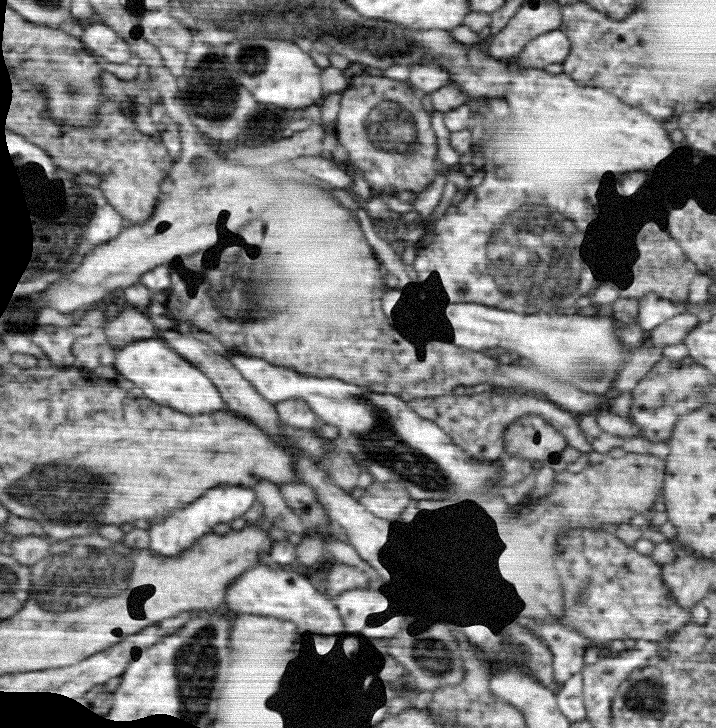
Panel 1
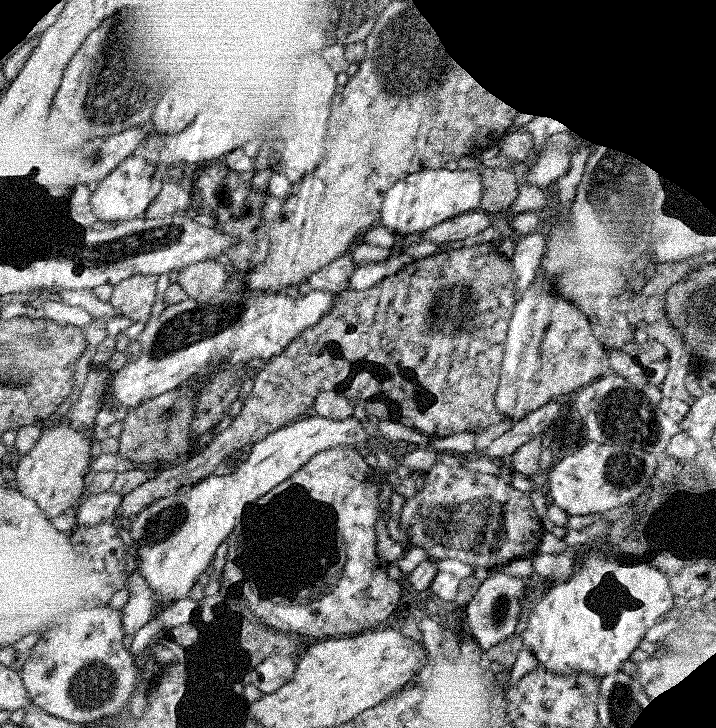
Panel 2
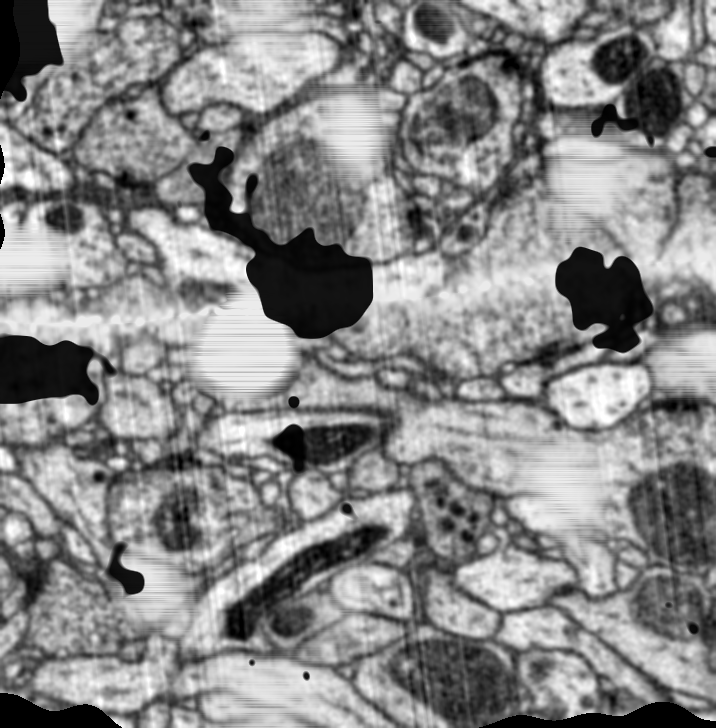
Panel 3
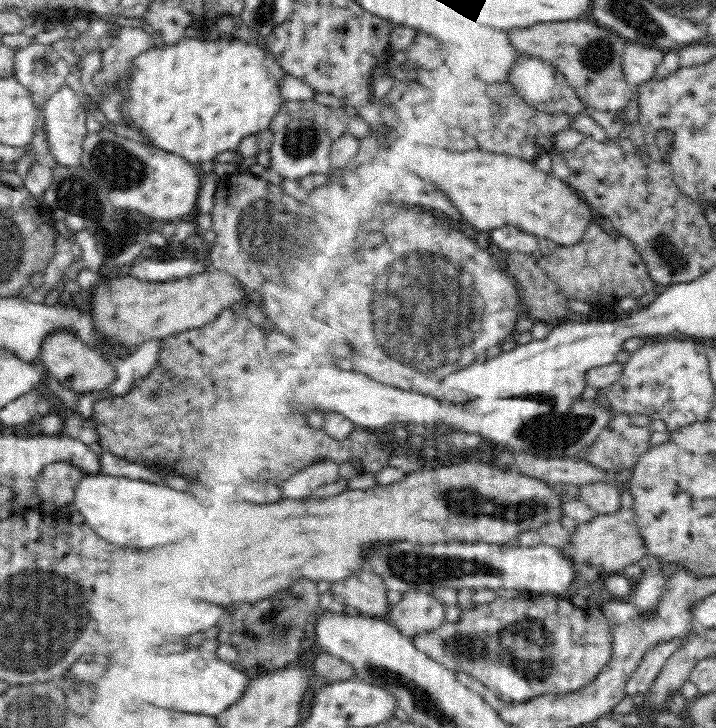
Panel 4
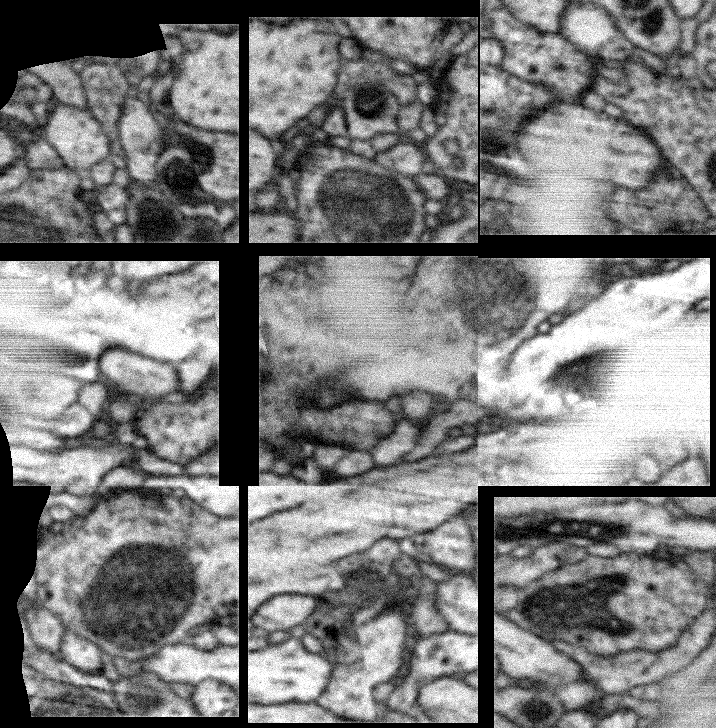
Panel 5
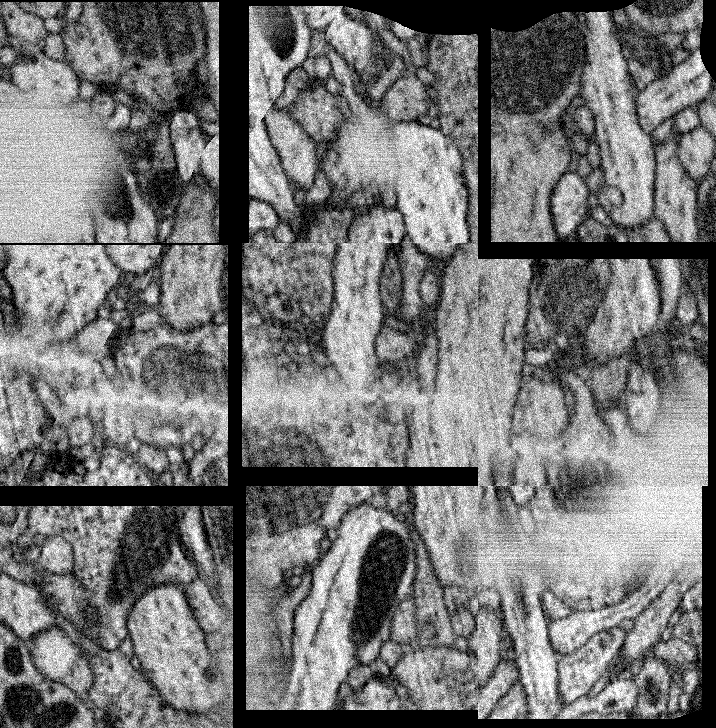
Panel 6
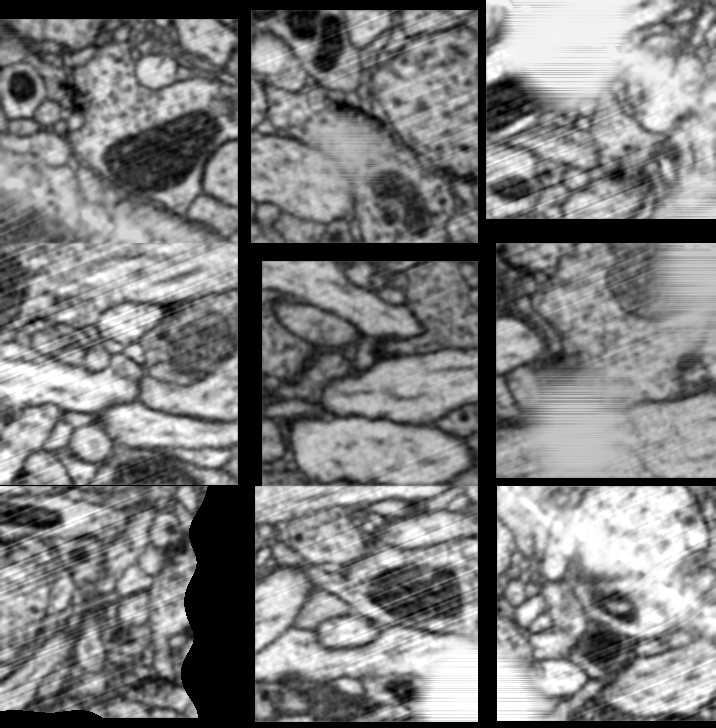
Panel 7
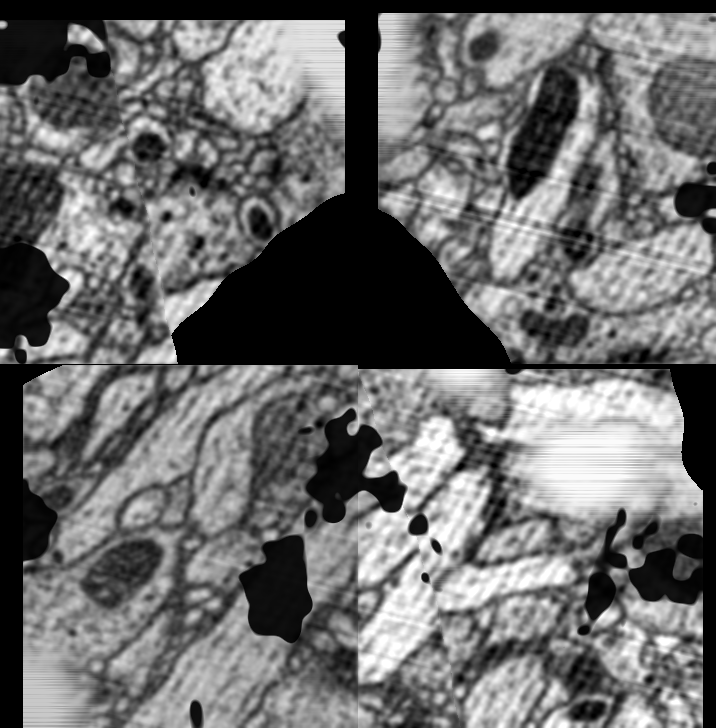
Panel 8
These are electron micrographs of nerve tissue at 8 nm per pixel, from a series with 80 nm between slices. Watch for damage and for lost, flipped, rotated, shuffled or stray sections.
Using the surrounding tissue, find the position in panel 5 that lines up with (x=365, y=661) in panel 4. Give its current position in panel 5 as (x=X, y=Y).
(x=447, y=609)

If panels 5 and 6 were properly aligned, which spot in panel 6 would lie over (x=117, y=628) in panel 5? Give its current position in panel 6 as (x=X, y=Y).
(x=558, y=27)

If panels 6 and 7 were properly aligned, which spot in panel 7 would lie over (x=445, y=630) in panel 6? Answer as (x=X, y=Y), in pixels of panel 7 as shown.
(x=568, y=159)

